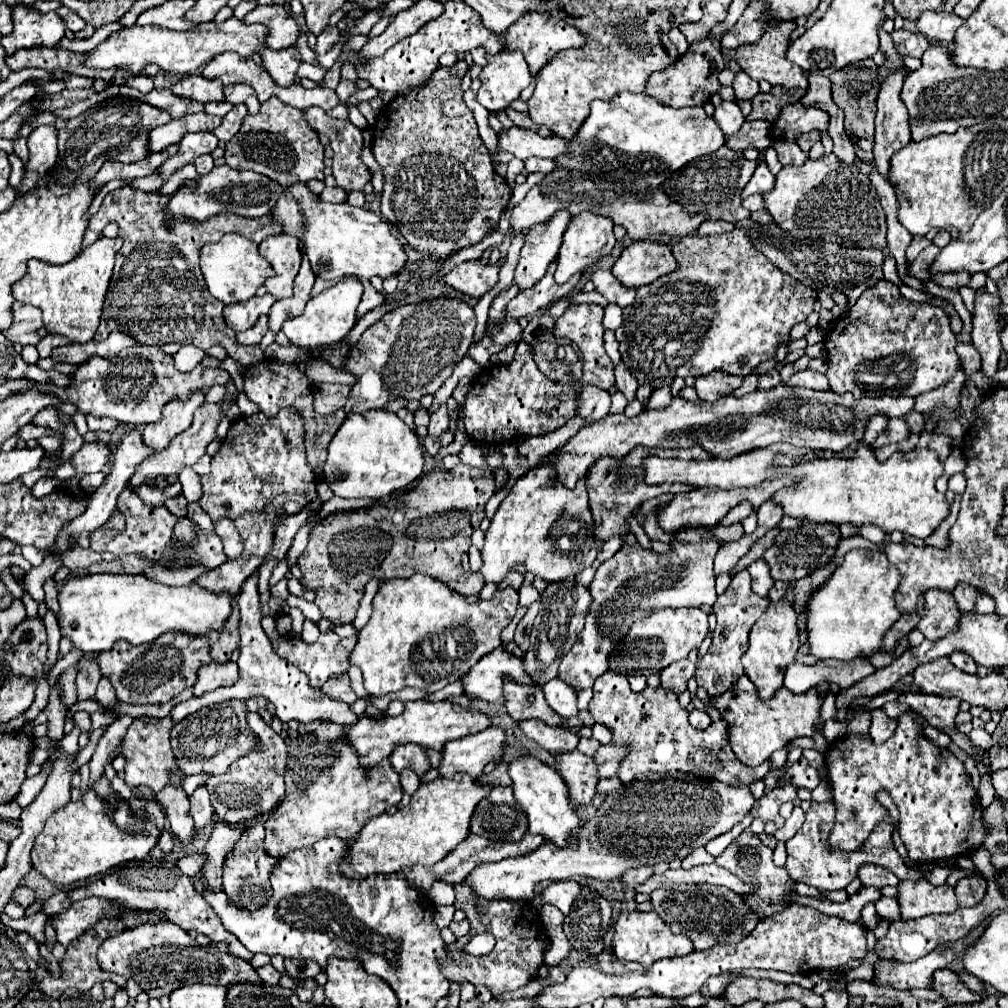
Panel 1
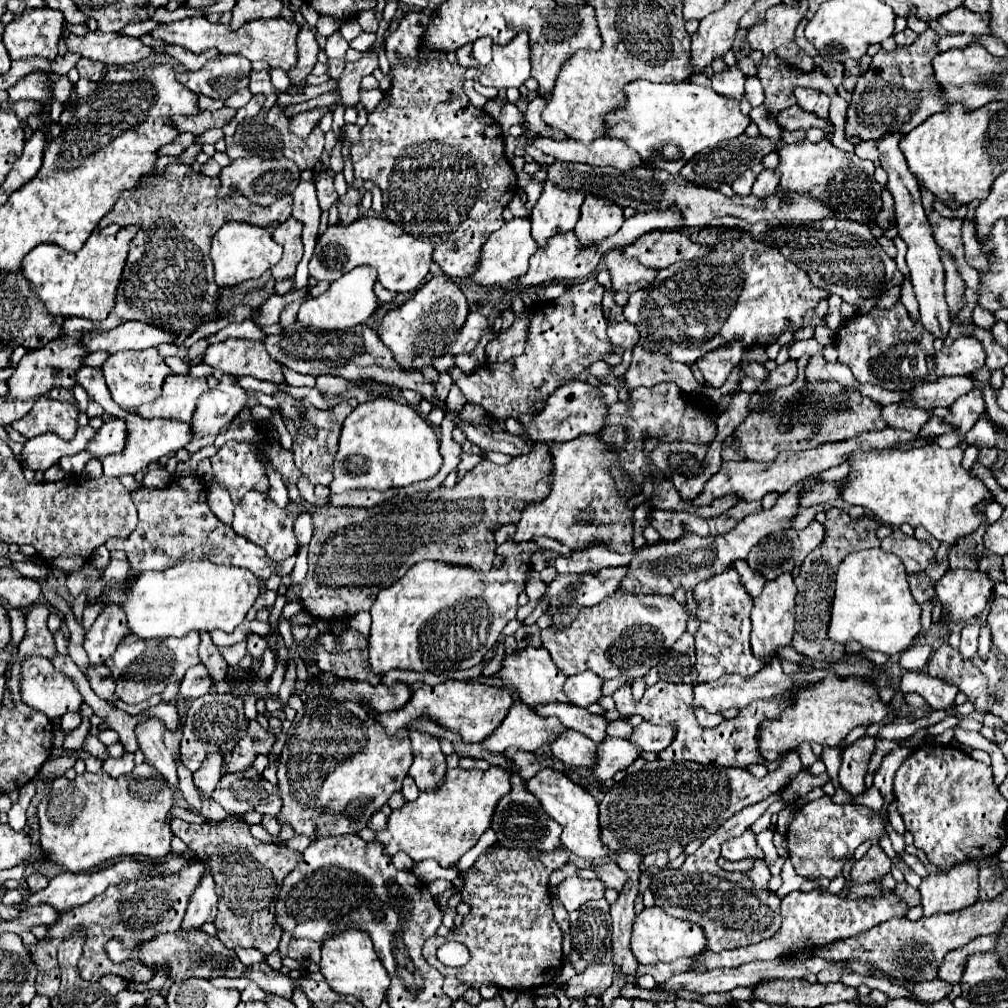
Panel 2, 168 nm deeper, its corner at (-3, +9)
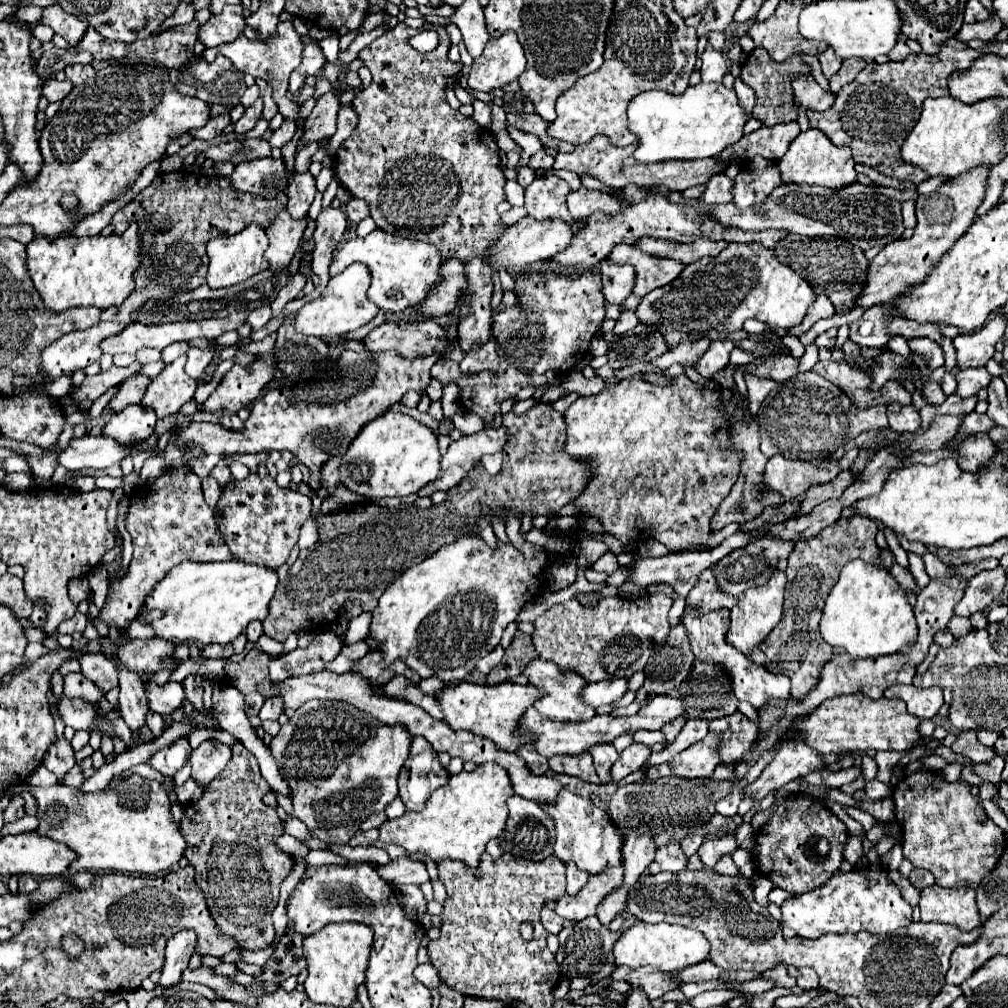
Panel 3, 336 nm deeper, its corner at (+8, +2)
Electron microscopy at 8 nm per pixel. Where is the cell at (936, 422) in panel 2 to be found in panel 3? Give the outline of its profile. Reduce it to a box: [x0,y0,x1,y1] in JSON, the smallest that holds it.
[956,414,996,438]

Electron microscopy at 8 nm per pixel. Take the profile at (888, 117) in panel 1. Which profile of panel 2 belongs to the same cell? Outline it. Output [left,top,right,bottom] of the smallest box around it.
[877,135,951,339]

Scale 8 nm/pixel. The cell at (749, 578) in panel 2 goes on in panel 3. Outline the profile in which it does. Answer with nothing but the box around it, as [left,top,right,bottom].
[686,568,738,614]

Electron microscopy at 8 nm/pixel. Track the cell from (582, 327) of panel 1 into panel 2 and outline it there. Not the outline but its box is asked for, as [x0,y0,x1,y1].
[449,277,611,417]

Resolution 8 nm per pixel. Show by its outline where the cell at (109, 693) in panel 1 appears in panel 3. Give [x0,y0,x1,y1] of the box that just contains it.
[64,672,104,704]

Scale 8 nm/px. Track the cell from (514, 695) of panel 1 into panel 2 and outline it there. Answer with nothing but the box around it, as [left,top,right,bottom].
[533,703,609,743]

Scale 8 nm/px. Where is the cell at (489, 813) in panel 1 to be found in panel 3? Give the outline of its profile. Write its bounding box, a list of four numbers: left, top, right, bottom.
[498,794,554,860]

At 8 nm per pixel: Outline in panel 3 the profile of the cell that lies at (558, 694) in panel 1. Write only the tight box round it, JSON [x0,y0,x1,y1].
[582,678,626,706]

